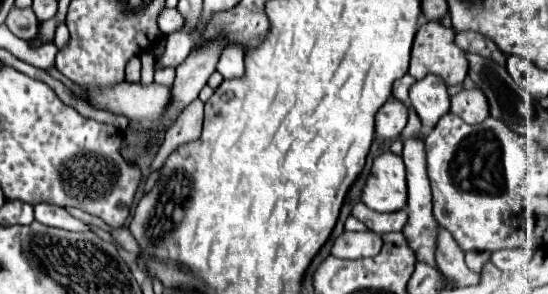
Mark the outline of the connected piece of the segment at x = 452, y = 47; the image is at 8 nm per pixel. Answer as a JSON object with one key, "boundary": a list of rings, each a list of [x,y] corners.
{"boundary":[[[426,21],[418,29],[418,33],[414,37],[414,43],[412,43],[412,59],[410,59],[408,73],[414,79],[424,79],[428,73],[434,73],[434,75],[440,75],[448,85],[460,85],[464,81],[464,77],[466,77],[466,71],[468,71],[466,51],[460,49],[454,43],[454,31],[448,29],[448,27],[444,27],[438,21]]]}

